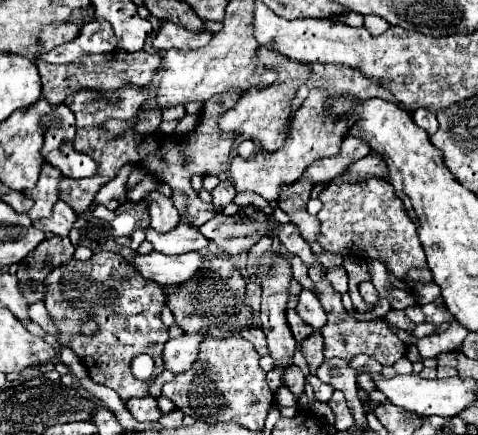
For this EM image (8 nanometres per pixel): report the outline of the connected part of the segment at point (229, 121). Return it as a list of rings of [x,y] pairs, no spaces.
[[[260,47],[256,53],[258,61],[266,67],[266,69],[276,69],[278,73],[278,81],[272,83],[270,87],[264,89],[250,89],[246,91],[236,107],[228,109],[226,113],[222,113],[222,117],[218,117],[218,129],[222,129],[224,133],[238,133],[238,135],[246,135],[252,141],[256,141],[264,151],[276,151],[282,147],[284,139],[286,139],[286,131],[288,131],[288,117],[290,117],[290,101],[296,95],[296,89],[306,83],[308,75],[308,67],[304,63],[298,61],[290,61],[286,57],[282,57],[280,53]]]

